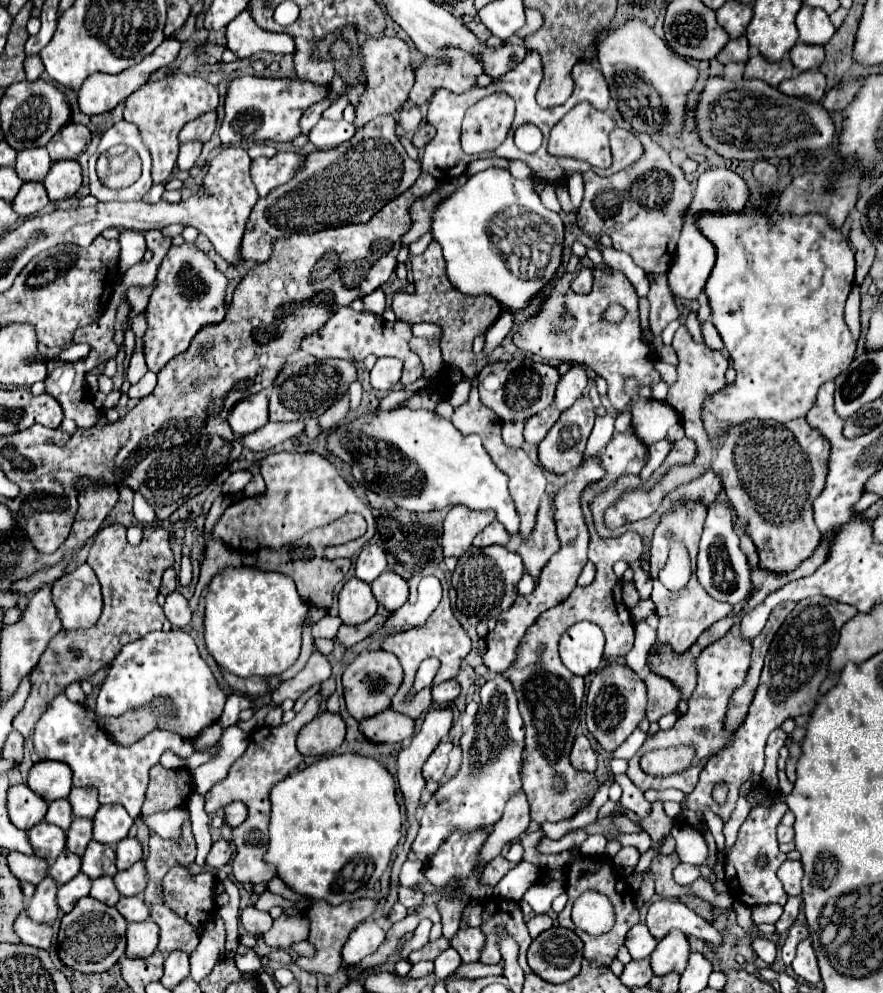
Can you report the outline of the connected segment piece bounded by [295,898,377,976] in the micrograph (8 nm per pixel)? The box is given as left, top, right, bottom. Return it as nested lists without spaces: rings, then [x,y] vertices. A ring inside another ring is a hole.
[[[361,898],[361,900],[353,900],[353,902],[345,902],[345,904],[339,904],[339,906],[331,906],[329,902],[325,900],[315,900],[313,906],[305,912],[305,916],[309,918],[309,936],[307,936],[307,942],[311,942],[315,946],[315,956],[313,958],[305,958],[305,956],[299,956],[295,961],[299,968],[313,974],[325,974],[325,976],[333,976],[341,970],[349,970],[349,964],[345,964],[341,960],[341,944],[347,942],[349,934],[353,932],[353,928],[367,920],[373,912],[377,910],[377,900],[371,900],[371,898]]]

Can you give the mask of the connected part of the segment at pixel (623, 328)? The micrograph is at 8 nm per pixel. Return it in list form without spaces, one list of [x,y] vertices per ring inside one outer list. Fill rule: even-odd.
[[[591,264],[593,268],[593,290],[587,296],[579,296],[571,290],[569,282],[571,274],[565,274],[553,284],[551,294],[543,300],[537,314],[523,320],[513,334],[513,344],[525,352],[531,352],[545,360],[563,360],[571,364],[585,364],[595,374],[605,378],[609,386],[609,402],[621,412],[629,404],[629,394],[625,392],[625,380],[635,378],[641,384],[657,384],[661,374],[655,370],[657,356],[651,346],[643,342],[639,328],[639,312],[637,312],[637,294],[633,284],[625,278],[623,272],[605,266]],[[609,304],[623,304],[627,308],[627,316],[617,322],[605,322],[601,318],[603,308]]]

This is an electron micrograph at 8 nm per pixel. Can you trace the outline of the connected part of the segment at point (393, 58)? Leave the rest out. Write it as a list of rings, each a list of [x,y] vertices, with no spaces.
[[[371,38],[365,42],[361,56],[365,58],[363,68],[367,74],[369,88],[359,102],[355,126],[365,126],[369,120],[373,120],[379,114],[397,112],[403,106],[403,102],[407,100],[407,94],[409,94],[413,80],[415,80],[411,60],[409,60],[409,48],[399,38]]]

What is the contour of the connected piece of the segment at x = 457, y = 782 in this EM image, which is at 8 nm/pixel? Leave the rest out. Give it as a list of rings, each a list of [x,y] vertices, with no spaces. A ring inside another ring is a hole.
[[[501,674],[487,680],[481,686],[479,712],[475,714],[473,728],[463,732],[461,750],[463,760],[459,772],[439,786],[431,800],[423,808],[421,828],[413,842],[413,852],[419,862],[429,862],[433,852],[445,842],[445,836],[453,832],[475,832],[475,828],[489,828],[503,816],[503,808],[509,798],[523,792],[521,768],[523,768],[523,748],[525,748],[525,728],[521,714],[517,710],[517,696],[509,680]]]

